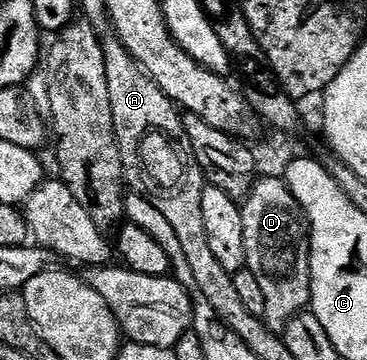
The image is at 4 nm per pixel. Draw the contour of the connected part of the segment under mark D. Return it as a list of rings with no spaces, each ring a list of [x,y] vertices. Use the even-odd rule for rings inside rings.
[[[280,176],[254,180],[253,186],[240,202],[241,234],[245,248],[245,268],[250,269],[259,279],[259,288],[263,290],[265,328],[272,333],[284,334],[287,323],[310,304],[311,275],[309,274],[309,230],[301,205],[291,195],[288,185]]]

